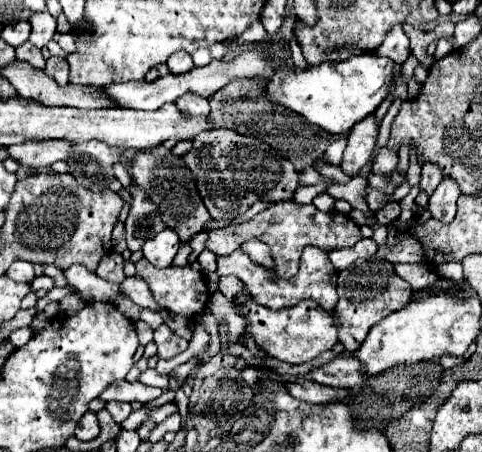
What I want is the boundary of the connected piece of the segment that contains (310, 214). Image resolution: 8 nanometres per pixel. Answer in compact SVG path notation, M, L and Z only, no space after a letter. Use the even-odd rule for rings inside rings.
M280 201L280 203L272 203L266 211L258 213L256 217L252 217L246 223L208 231L206 249L210 249L216 255L228 255L228 253L236 251L240 247L240 243L244 243L248 239L260 239L260 241L268 243L272 249L274 263L276 263L276 273L282 279L290 279L298 271L300 257L302 257L302 251L306 245L314 245L324 251L342 249L342 247L352 247L358 239L362 239L362 235L360 235L358 225L348 215L342 215L338 211L322 213L314 205L298 205L292 201Z

